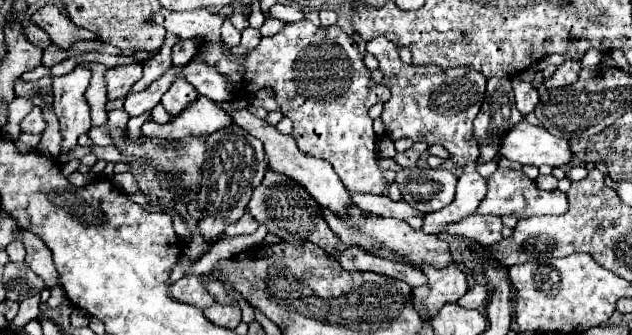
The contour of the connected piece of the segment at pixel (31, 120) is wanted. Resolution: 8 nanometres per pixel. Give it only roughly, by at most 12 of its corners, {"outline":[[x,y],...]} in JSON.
{"outline":[[33,106],[19,128],[27,134],[41,134],[45,120],[41,110]]}

